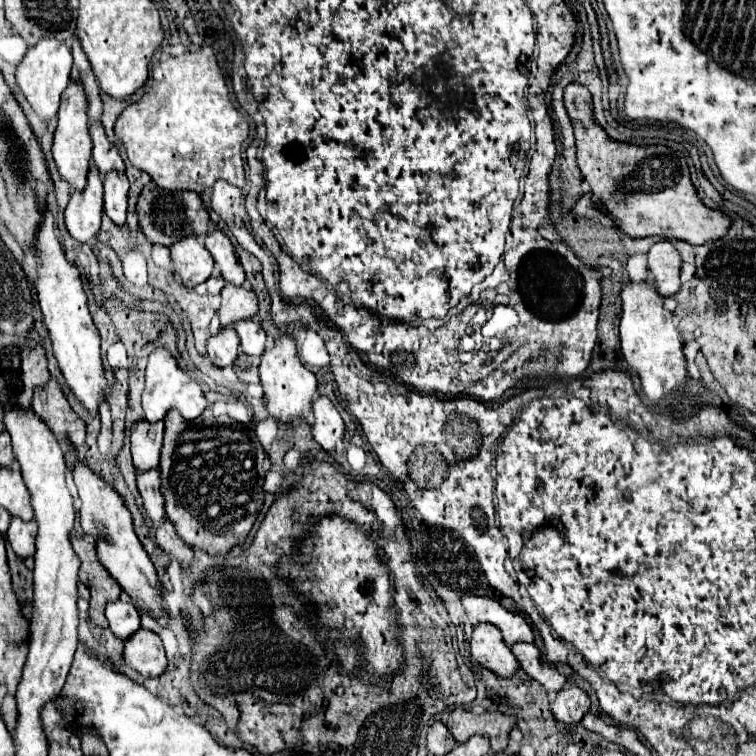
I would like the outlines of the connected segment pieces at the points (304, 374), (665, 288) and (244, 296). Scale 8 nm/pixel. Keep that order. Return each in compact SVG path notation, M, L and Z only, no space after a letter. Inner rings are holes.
M282 334L274 340L272 348L266 348L260 356L260 382L266 396L266 408L272 418L290 424L296 418L304 418L304 410L312 410L316 392L316 376L304 368L296 354L296 340L292 334Z
M660 240L650 248L646 256L648 270L658 288L658 294L662 296L676 294L680 290L680 266L682 266L678 250L668 240Z
M226 284L222 288L222 304L220 304L220 322L222 326L234 324L234 320L244 320L256 316L258 312L258 298L252 288Z

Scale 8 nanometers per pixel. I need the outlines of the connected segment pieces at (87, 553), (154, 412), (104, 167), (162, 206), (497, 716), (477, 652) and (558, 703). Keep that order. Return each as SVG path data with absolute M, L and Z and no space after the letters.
M72 538L74 552L80 558L80 580L90 590L90 620L96 626L108 626L108 620L104 616L106 602L118 600L122 588L118 582L110 576L110 572L98 562L96 548L92 542L86 542L84 538Z
M166 348L152 350L146 366L146 388L142 392L142 408L144 418L150 422L158 422L166 416L170 408L176 408L184 420L196 420L206 410L206 398L202 388L176 364L172 354Z
M100 120L92 122L90 126L90 134L92 134L92 140L94 140L94 148L92 148L92 160L96 164L96 168L100 170L100 174L106 174L108 170L124 170L124 162L122 162L122 156L118 152L118 148L108 140L106 132L104 132L104 126Z
M154 182L146 184L138 204L136 204L138 216L140 216L140 228L144 236L152 244L162 244L162 246L172 246L174 242L182 240L184 236L196 234L202 236L208 232L210 226L210 216L202 204L202 198L194 192L178 192L178 190L164 190L156 186Z
M456 708L450 712L448 730L456 738L456 742L466 742L474 734L486 734L492 742L492 752L502 752L508 744L508 734L516 726L516 716L502 712L484 712L474 714L464 708Z
M480 622L478 626L474 626L470 638L470 654L476 662L502 678L514 676L518 668L518 662L510 652L510 646L504 644L500 630L488 622Z
M566 684L566 688L562 688L562 692L556 694L556 700L550 708L558 722L566 726L576 726L582 722L584 714L590 712L590 698L578 686Z

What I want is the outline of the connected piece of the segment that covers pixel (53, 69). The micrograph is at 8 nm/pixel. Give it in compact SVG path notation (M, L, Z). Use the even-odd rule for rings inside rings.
M42 38L38 44L30 46L26 56L18 64L16 82L18 82L20 90L24 92L26 100L30 102L30 106L44 120L52 120L56 116L58 106L60 106L60 94L70 84L70 68L72 68L70 48L64 42L56 40L56 38Z

